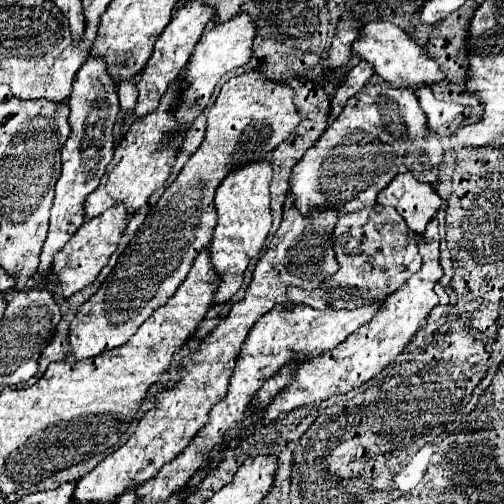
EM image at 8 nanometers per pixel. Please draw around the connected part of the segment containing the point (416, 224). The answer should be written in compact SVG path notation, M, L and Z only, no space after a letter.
M409 173L397 175L379 195L377 203L395 207L411 231L425 231L429 219L437 213L441 197L429 183L417 181Z

